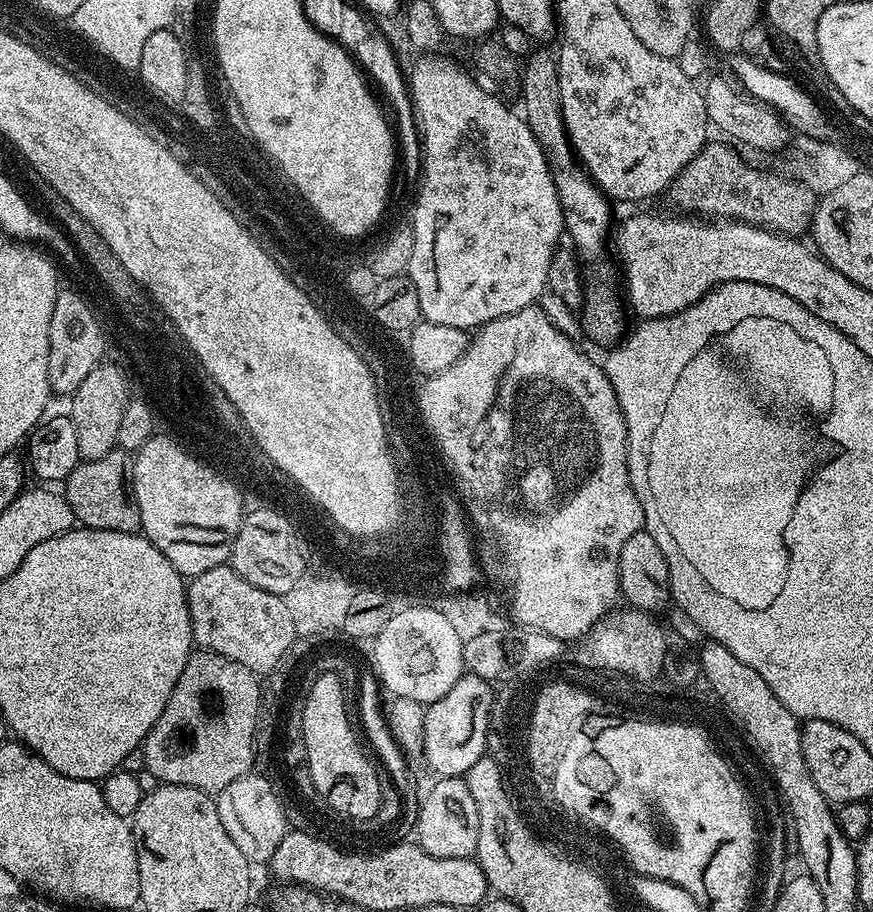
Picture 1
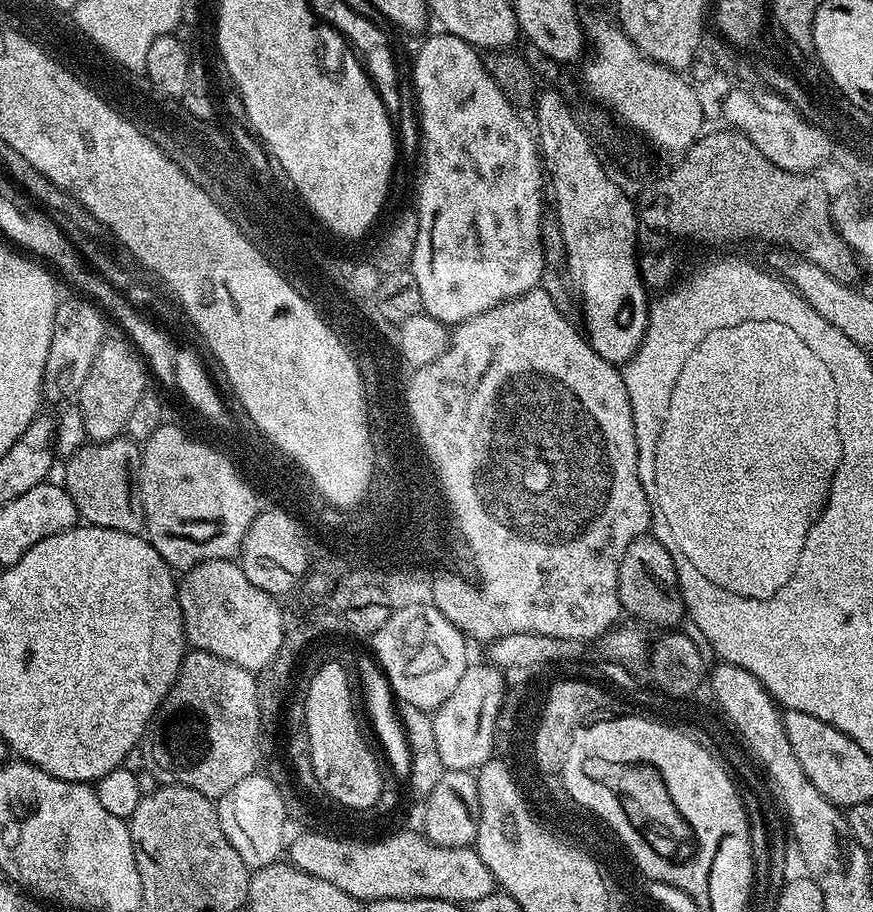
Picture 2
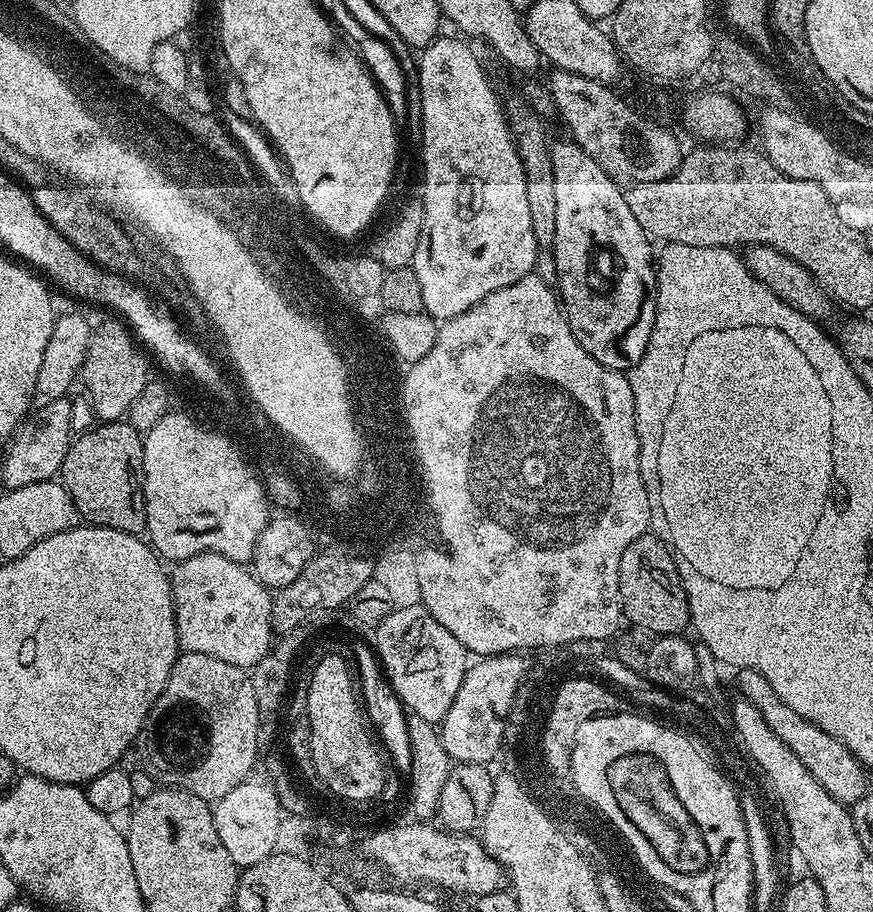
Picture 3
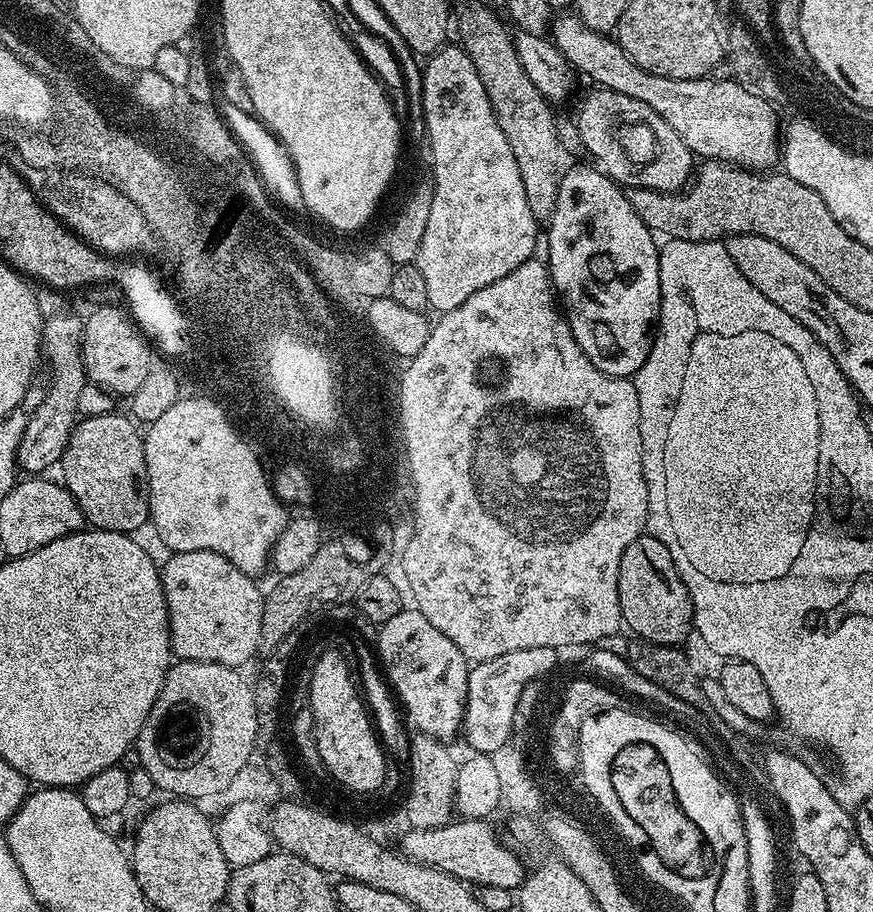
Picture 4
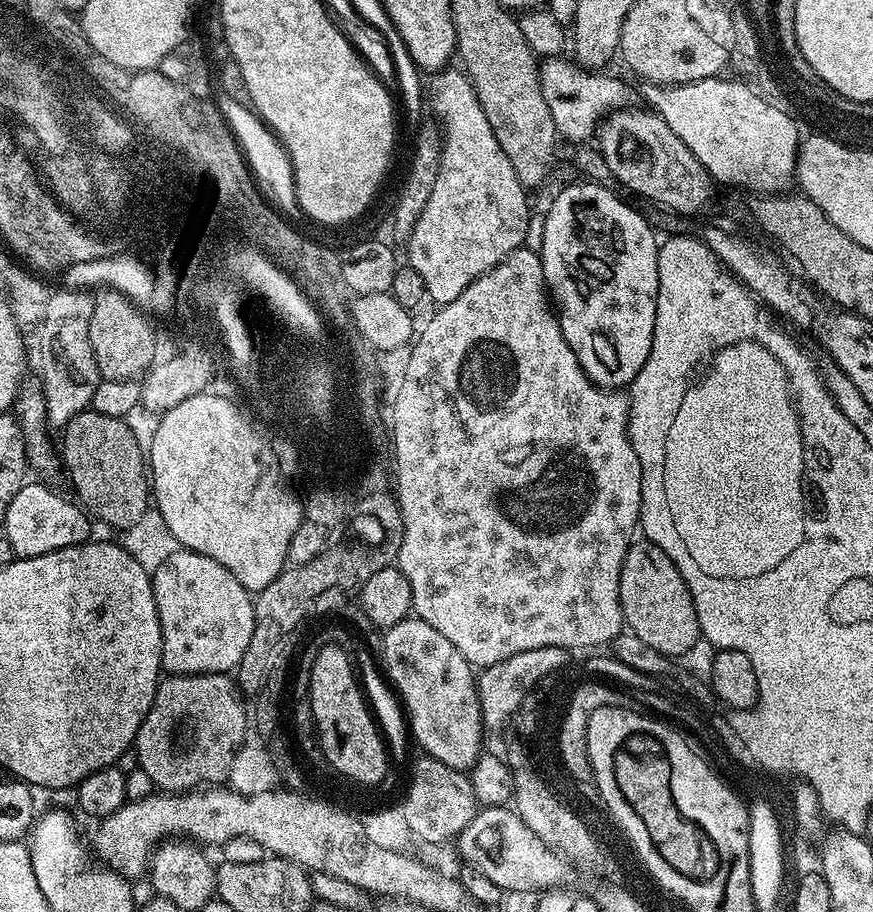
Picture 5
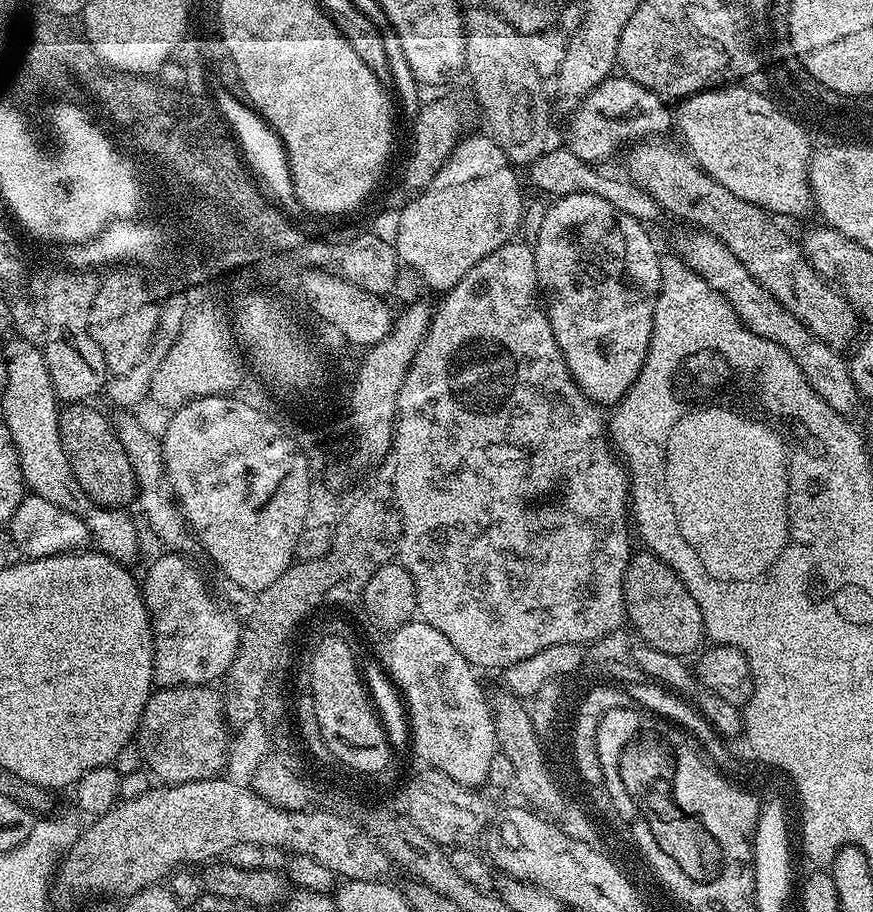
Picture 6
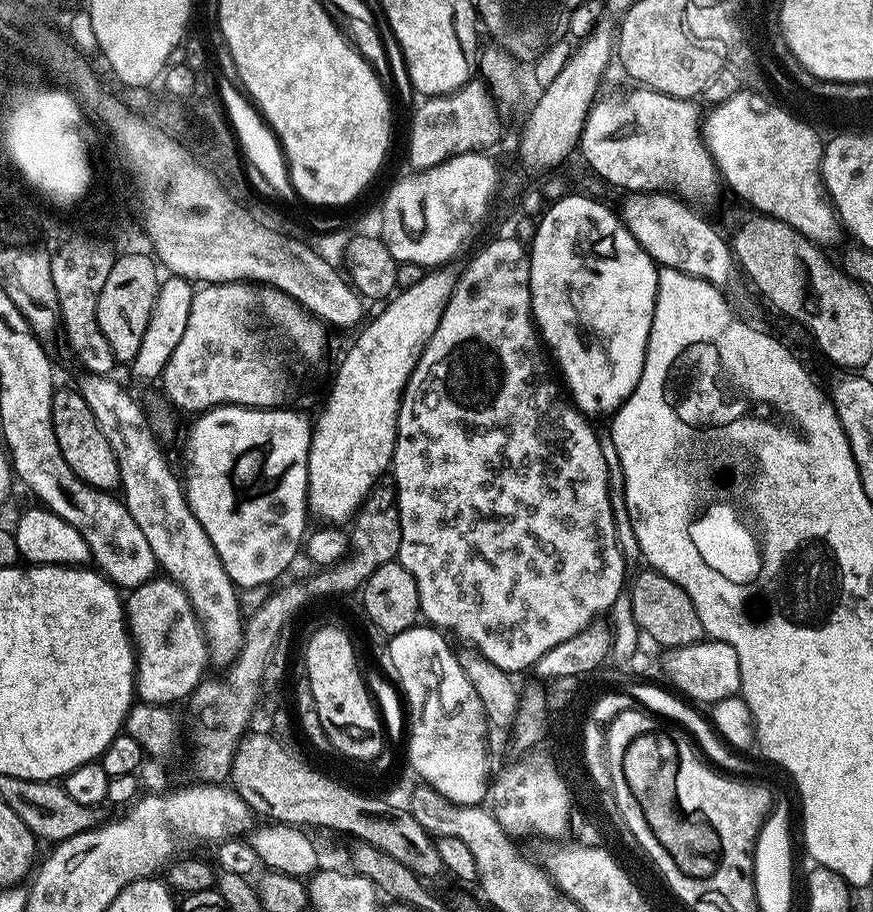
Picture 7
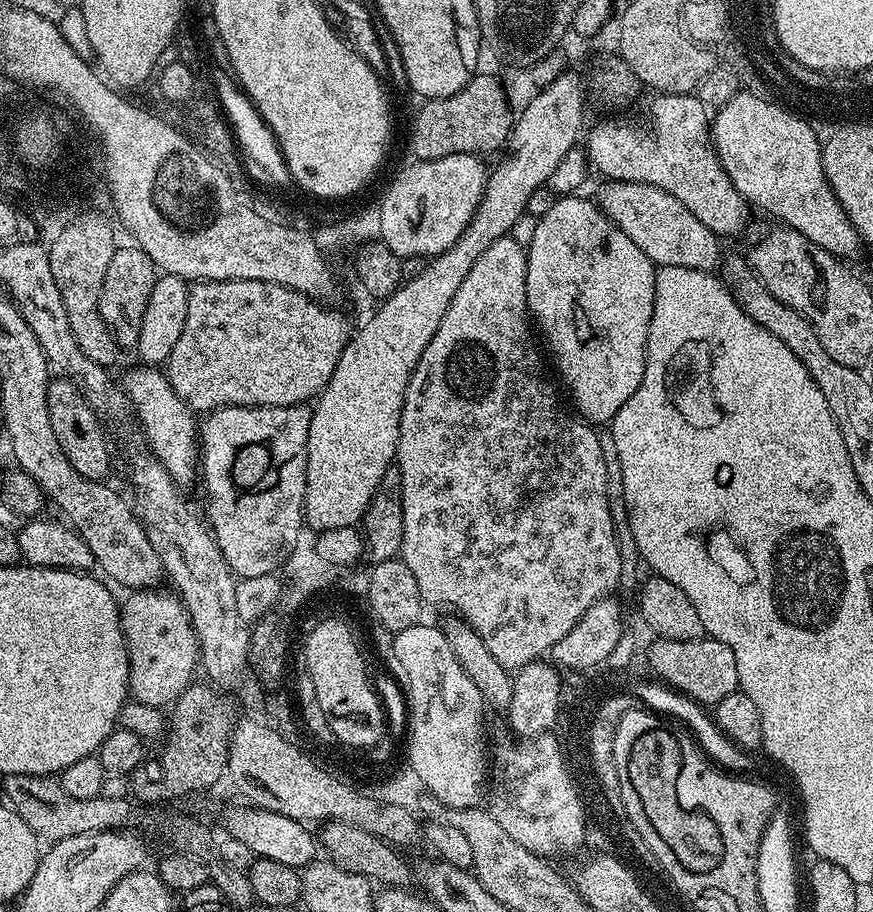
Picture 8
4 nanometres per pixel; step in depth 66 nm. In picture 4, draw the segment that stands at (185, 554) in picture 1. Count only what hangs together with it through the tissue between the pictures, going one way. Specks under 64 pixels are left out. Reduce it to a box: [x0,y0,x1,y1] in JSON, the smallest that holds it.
[143,395,290,577]

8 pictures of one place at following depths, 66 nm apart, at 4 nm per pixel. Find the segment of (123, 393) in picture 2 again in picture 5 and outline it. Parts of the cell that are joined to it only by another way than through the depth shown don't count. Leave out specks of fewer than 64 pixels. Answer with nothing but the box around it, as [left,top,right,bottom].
[88,290,158,380]

